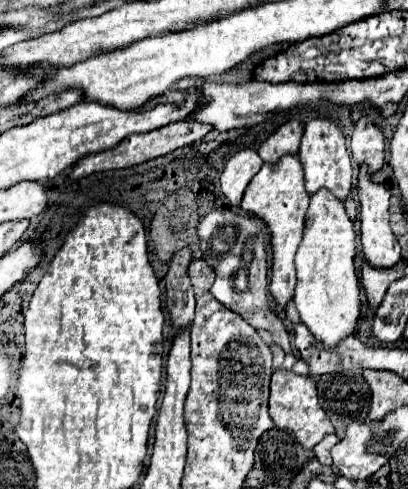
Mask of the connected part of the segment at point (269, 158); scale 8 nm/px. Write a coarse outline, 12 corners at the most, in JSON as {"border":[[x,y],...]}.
{"border":[[291,120],[259,148],[263,162],[273,164],[297,154],[303,126]]}

